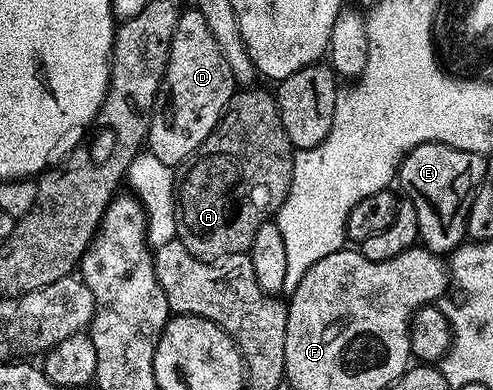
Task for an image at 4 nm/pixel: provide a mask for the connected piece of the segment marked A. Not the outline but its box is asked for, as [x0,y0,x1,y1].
[176,87,294,261]

